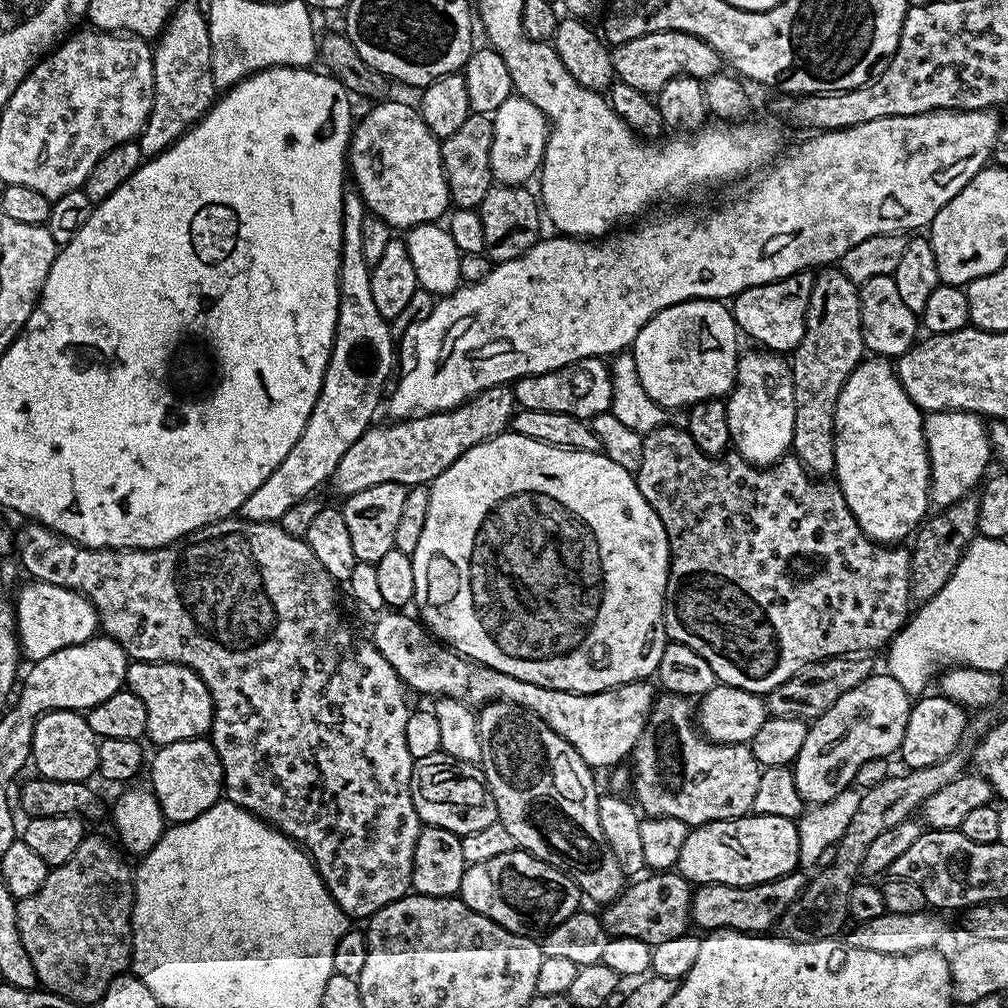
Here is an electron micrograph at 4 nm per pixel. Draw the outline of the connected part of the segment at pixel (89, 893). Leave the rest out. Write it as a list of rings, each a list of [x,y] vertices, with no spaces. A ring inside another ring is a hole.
[[[85,835],[84,841],[78,846],[78,850],[74,850],[74,854],[70,854],[70,858],[66,862],[62,862],[57,868],[49,871],[46,882],[42,882],[42,886],[37,892],[16,902],[18,930],[22,934],[22,946],[26,946],[26,954],[30,954],[30,962],[34,962],[37,981],[47,991],[58,994],[67,1000],[72,1000],[77,1006],[95,1005],[106,994],[110,982],[114,982],[114,978],[125,975],[132,963],[132,905],[136,899],[134,872],[130,864],[128,868],[127,862],[124,861],[126,859],[125,853],[113,841],[112,844],[104,836]]]

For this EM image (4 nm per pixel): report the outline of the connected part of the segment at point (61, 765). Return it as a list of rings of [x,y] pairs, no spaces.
[[[49,711],[36,718],[31,763],[41,777],[62,782],[88,782],[97,775],[100,740],[79,711]]]

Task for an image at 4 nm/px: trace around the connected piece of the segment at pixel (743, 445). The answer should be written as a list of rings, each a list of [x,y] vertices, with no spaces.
[[[771,350],[745,351],[736,362],[736,385],[726,397],[728,425],[732,435],[730,444],[744,460],[757,466],[771,466],[789,455],[794,438],[794,382],[791,363],[783,355]]]

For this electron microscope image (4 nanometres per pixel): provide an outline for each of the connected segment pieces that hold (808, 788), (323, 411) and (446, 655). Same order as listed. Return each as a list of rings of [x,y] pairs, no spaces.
[[[873,674],[861,685],[846,691],[824,714],[813,719],[806,742],[802,742],[802,750],[798,750],[791,765],[794,786],[798,786],[805,805],[827,806],[836,795],[850,788],[864,762],[899,753],[912,706],[908,692],[898,686],[894,677]]]
[[[348,186],[344,189],[342,198],[342,250],[340,251],[340,277],[338,278],[338,318],[336,319],[336,333],[332,339],[332,353],[326,366],[326,374],[322,378],[322,386],[318,398],[314,402],[314,410],[310,410],[310,418],[294,446],[290,446],[290,454],[282,458],[282,462],[242,502],[239,515],[250,522],[266,522],[274,524],[279,522],[282,514],[290,510],[298,502],[309,499],[313,495],[315,488],[320,488],[331,481],[334,470],[338,462],[342,462],[342,454],[362,438],[362,434],[373,423],[372,415],[376,412],[376,407],[381,407],[382,397],[385,395],[384,383],[388,380],[388,375],[392,372],[392,343],[394,337],[389,321],[378,314],[378,306],[374,302],[374,297],[370,291],[371,267],[366,262],[362,254],[362,222],[366,215],[364,199],[360,191],[355,186]]]
[[[404,610],[385,611],[375,617],[376,625],[373,626],[372,633],[370,633],[372,643],[382,654],[382,658],[386,658],[386,662],[390,662],[390,666],[394,666],[402,685],[409,689],[412,687],[414,691],[421,692],[424,696],[457,700],[469,706],[487,706],[493,702],[507,702],[517,704],[519,708],[527,708],[539,720],[546,722],[546,726],[550,726],[550,730],[554,730],[559,736],[566,738],[566,742],[570,742],[570,746],[574,746],[574,750],[578,750],[582,762],[586,762],[588,767],[593,770],[615,769],[617,766],[623,765],[636,749],[638,738],[644,727],[648,725],[648,716],[652,712],[654,691],[652,692],[651,683],[635,680],[617,688],[586,693],[563,692],[553,688],[534,686],[530,682],[510,678],[510,674],[502,674],[498,670],[487,668],[484,664],[475,663],[457,654],[453,649],[429,635],[423,623],[415,615],[412,617],[407,616],[408,614]]]

